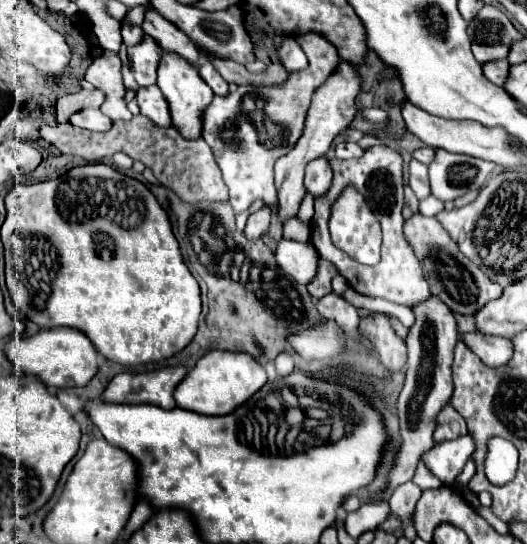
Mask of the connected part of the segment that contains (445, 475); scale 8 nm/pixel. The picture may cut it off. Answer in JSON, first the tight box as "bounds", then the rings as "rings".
{"bounds":[423,436,475,486],"rings":[[[461,436],[457,440],[451,442],[439,442],[435,444],[431,450],[427,450],[427,454],[423,454],[423,464],[427,464],[427,468],[447,486],[453,486],[455,476],[463,470],[465,466],[465,448],[467,448],[467,460],[473,454],[475,446],[473,446],[473,438]]]}

